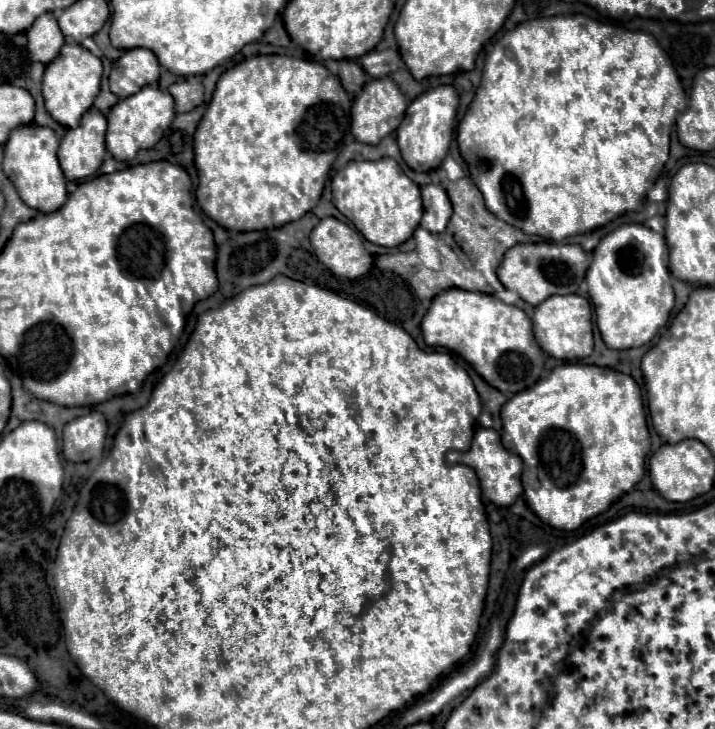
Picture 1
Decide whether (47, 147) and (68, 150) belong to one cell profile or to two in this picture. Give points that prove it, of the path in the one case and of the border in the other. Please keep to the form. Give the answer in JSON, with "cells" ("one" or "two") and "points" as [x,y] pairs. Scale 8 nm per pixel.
{"cells":"two","points":[[60,138],[60,145],[57,151],[57,157],[59,160],[59,165],[61,166],[63,173],[65,174],[66,180],[68,180]]}

